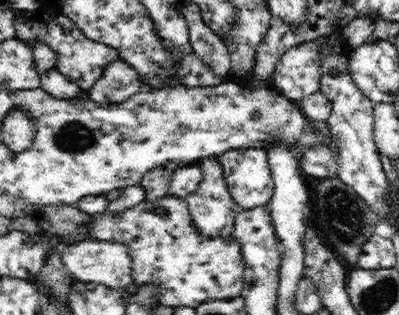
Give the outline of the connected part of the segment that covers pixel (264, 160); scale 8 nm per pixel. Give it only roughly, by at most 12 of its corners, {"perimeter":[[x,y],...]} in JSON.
{"perimeter":[[231,149],[217,156],[242,209],[274,194],[269,153]]}

